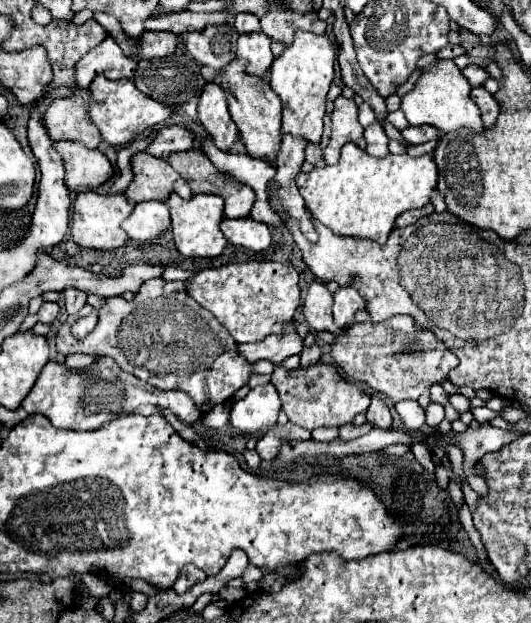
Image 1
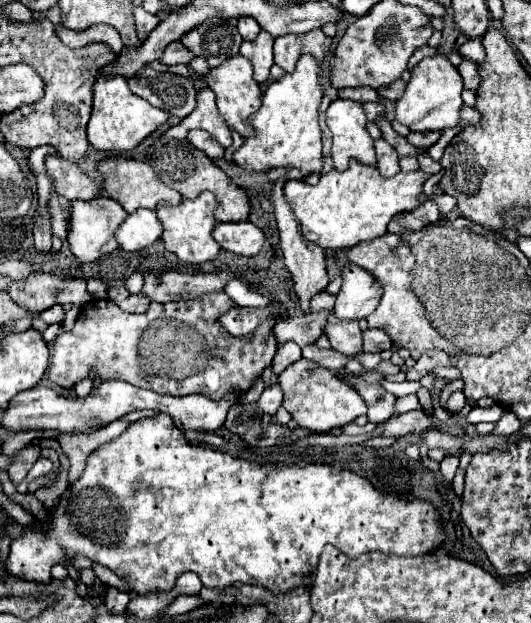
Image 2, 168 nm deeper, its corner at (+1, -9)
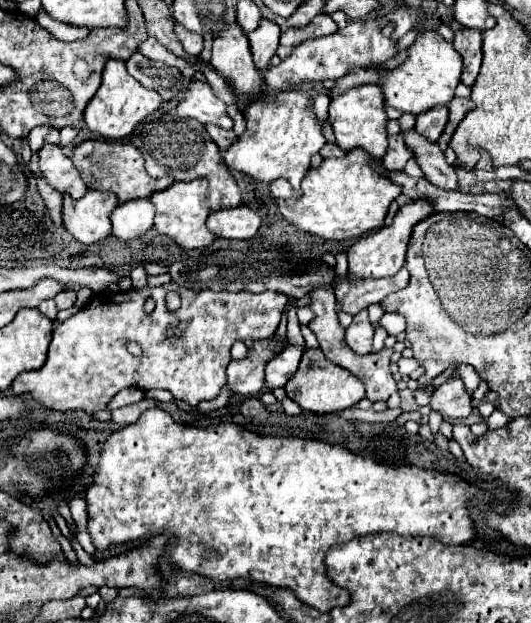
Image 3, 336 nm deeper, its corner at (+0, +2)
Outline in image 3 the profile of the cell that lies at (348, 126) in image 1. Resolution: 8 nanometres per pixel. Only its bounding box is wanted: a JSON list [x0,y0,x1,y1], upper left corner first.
[329,85,387,159]

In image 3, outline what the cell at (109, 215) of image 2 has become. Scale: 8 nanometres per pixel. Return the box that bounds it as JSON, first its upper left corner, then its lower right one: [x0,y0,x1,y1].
[63,191,117,245]

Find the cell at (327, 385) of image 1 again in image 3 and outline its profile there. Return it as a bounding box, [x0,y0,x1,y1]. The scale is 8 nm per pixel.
[285,349,365,413]

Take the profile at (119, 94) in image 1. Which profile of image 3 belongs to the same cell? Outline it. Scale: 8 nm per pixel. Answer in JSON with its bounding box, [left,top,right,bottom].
[83,61,163,139]

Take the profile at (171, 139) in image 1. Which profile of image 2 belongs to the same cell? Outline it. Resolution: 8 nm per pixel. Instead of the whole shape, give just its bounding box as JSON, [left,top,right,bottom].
[186,130,224,160]

